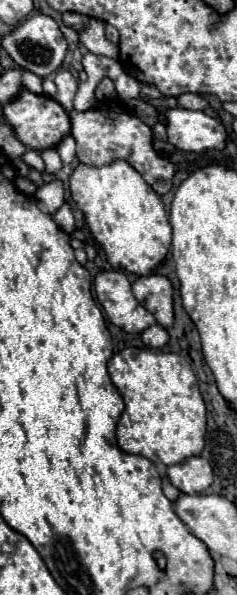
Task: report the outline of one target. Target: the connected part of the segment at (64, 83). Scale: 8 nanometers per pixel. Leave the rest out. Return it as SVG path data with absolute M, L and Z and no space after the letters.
M66 68L58 70L56 76L54 76L54 84L58 86L58 94L54 98L64 106L66 112L70 112L72 110L72 98L74 98L74 94L78 90L76 76L70 70L66 70Z

